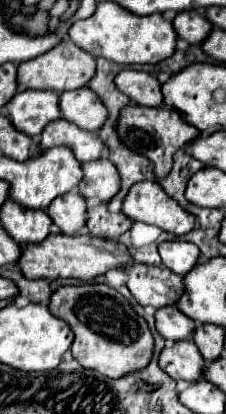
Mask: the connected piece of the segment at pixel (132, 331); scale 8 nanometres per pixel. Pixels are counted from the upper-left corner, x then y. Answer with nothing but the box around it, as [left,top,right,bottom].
[49,284,155,378]

